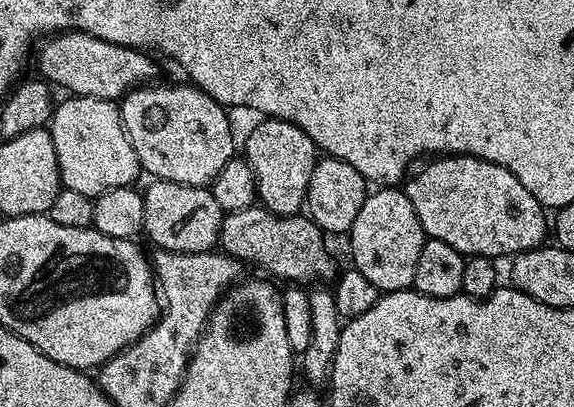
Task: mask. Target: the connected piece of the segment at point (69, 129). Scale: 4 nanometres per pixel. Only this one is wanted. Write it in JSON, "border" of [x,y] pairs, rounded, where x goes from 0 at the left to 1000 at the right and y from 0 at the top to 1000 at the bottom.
{"border":[[[122,236],[103,253],[87,290],[84,322],[91,339],[91,359],[98,359],[101,391],[101,440],[106,459],[134,467],[138,477],[167,484],[188,467],[223,462],[244,432],[244,405],[237,388],[237,369],[230,369],[230,349],[213,307],[213,270],[200,248],[181,241],[153,241],[152,236]]]}

